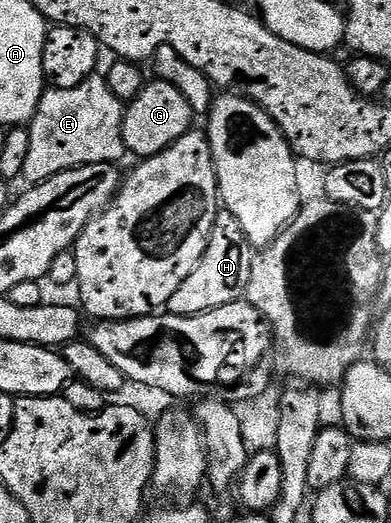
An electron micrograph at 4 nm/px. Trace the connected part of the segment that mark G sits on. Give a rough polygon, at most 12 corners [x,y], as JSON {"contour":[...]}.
{"contour":[[144,84],[123,111],[123,148],[146,159],[193,129],[185,95]]}

